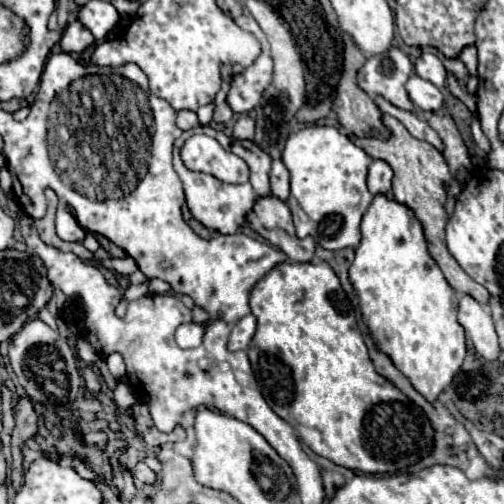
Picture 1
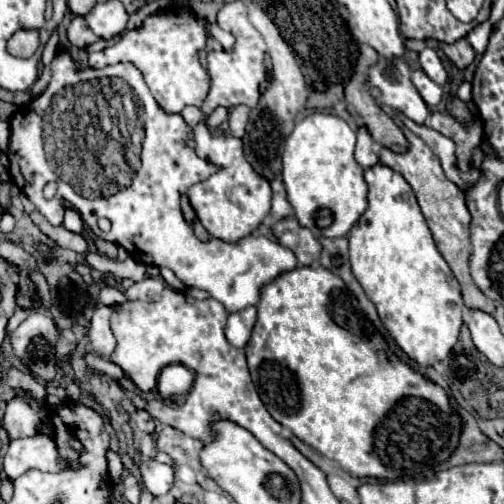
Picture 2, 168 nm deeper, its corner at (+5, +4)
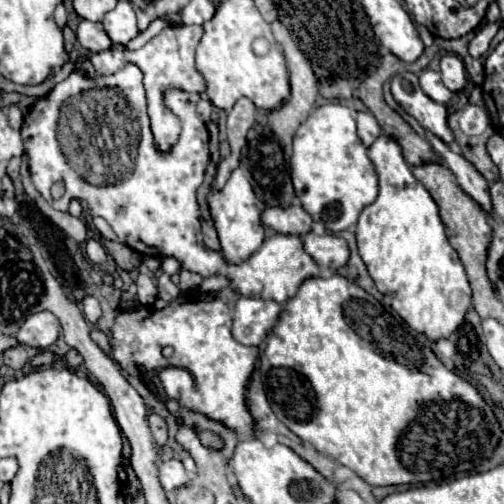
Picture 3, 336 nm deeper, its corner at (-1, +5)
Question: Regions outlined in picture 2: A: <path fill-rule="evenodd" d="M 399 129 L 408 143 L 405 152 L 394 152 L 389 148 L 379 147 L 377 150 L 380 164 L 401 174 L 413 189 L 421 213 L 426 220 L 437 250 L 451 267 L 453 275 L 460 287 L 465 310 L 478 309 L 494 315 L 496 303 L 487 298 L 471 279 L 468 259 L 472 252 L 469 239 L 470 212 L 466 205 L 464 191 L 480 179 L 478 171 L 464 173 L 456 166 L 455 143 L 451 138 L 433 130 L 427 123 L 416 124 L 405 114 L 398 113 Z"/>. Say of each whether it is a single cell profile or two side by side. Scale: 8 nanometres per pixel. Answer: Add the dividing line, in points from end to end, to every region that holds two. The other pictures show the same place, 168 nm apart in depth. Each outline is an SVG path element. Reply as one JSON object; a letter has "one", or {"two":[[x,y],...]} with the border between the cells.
{"A":{"two":[[399,123],[401,122],[408,127],[433,152],[444,174],[463,191]]}}

